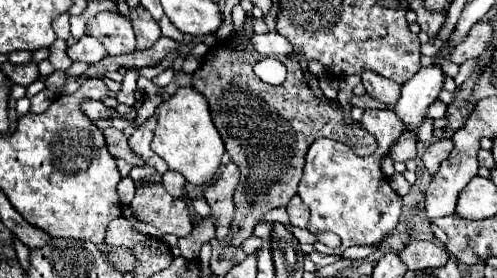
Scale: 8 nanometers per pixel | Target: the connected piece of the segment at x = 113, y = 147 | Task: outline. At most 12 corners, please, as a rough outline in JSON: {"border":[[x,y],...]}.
{"border":[[105,128],[107,150],[133,166],[143,162],[129,150],[127,136]]}

